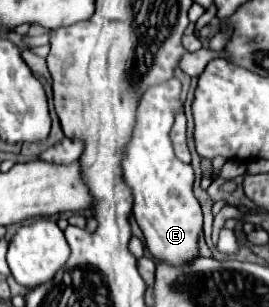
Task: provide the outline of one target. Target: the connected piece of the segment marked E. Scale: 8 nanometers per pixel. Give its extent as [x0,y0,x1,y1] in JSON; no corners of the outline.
[122,79,202,265]

